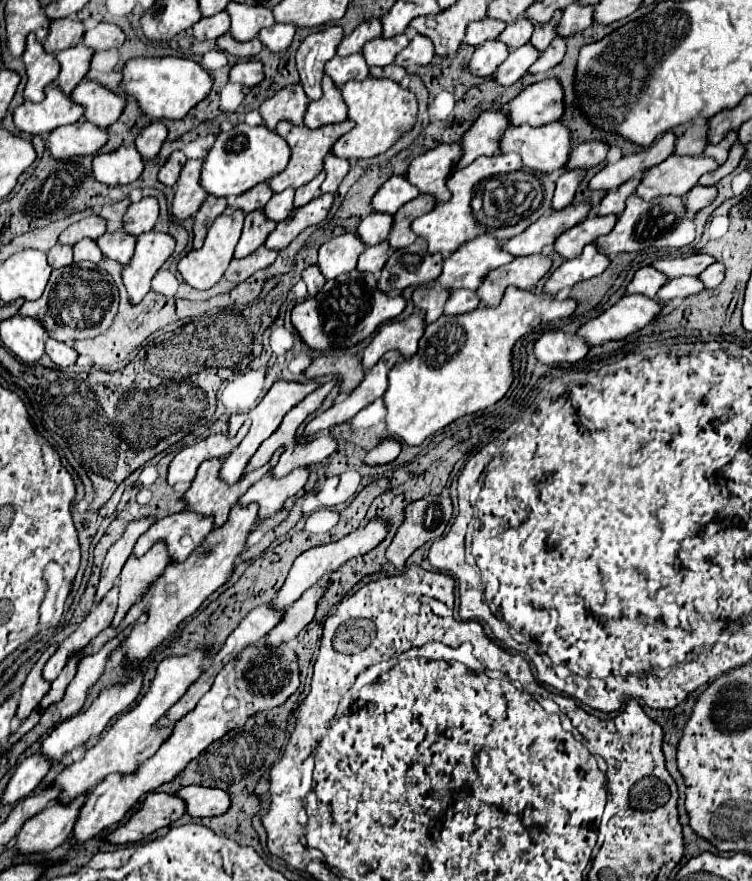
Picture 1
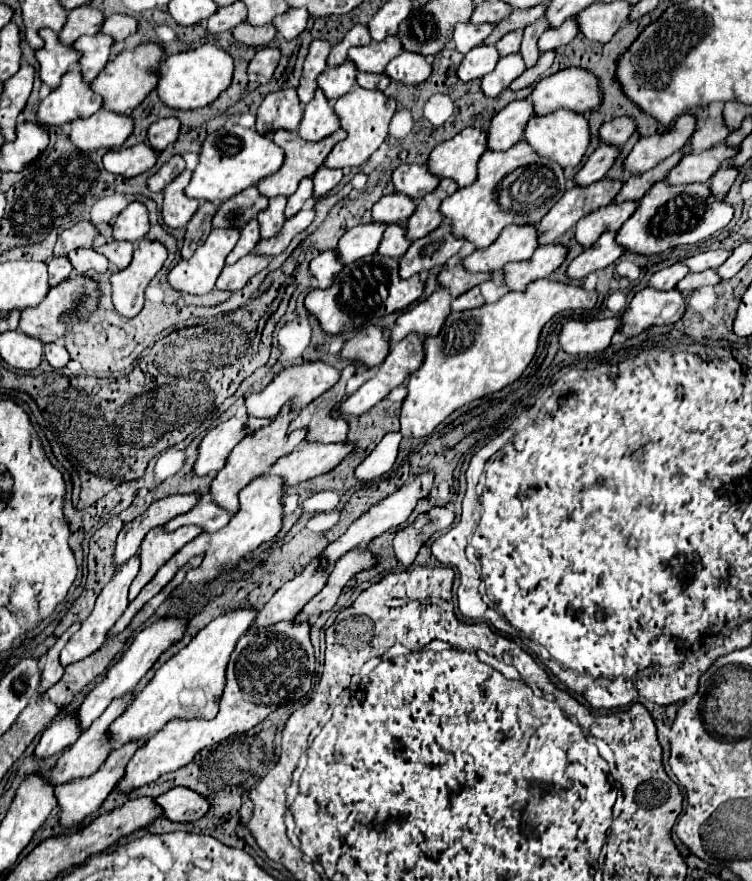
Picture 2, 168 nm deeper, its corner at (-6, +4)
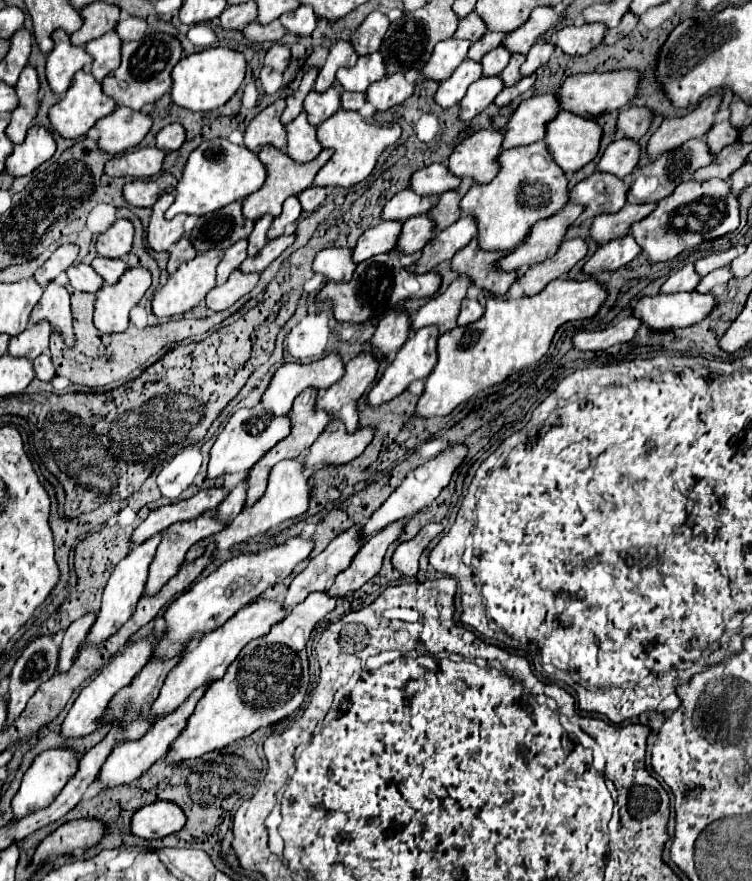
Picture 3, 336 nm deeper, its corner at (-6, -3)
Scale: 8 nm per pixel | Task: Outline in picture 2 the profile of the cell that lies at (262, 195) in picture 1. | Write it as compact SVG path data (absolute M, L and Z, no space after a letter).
M249 188L249 192L241 192L241 196L233 196L221 204L213 216L213 228L243 228L249 220L253 220L263 208L267 208L267 198L257 192L257 188Z

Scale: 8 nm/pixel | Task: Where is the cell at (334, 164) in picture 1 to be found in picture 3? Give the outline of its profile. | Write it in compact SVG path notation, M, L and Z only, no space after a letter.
M313 185L313 187L305 189L305 191L299 195L299 199L301 199L303 211L315 211L319 205L325 203L325 199L327 199L327 189Z

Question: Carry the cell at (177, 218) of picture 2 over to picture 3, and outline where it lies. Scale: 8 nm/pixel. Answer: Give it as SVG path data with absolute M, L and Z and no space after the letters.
M165 193L153 205L153 215L147 227L147 241L149 241L149 247L155 251L167 251L183 235L183 223L187 215L177 215L171 221L165 219L165 211L171 207L173 199L175 199L173 193Z

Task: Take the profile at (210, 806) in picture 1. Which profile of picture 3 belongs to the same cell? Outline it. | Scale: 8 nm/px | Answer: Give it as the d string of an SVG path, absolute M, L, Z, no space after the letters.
M157 801L141 807L131 819L133 835L143 839L157 839L169 833L177 833L185 827L187 815L177 803Z

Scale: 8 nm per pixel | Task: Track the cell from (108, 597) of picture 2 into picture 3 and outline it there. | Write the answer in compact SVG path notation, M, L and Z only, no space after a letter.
M161 533L149 537L145 543L133 547L127 557L123 561L119 561L119 565L115 567L113 575L109 577L107 581L107 587L103 591L103 603L101 603L101 609L97 613L97 619L93 623L93 627L89 629L87 633L87 643L89 645L103 645L111 635L115 635L127 621L129 617L133 615L139 599L141 599L141 593L143 593L143 587L145 587L145 581L147 581L147 569L149 569L149 563L153 561L153 555L155 555L155 549L161 541Z

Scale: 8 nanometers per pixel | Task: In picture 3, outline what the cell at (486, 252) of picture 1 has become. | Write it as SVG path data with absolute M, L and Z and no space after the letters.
M567 203L557 215L549 219L537 221L529 235L505 257L501 257L495 265L503 271L517 271L521 267L531 267L535 263L541 263L549 257L553 257L563 243L563 235L567 227L581 215L583 207Z

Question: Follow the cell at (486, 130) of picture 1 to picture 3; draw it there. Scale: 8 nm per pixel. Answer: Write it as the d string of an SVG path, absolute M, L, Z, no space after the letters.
M553 93L523 99L505 127L503 149L513 149L519 145L541 141L545 123L549 123L549 119L555 119L557 113L559 107Z

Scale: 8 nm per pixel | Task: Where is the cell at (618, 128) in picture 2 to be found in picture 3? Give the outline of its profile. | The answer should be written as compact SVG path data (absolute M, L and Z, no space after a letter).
M627 107L621 109L617 119L617 133L623 137L639 141L651 125L651 111L647 107Z

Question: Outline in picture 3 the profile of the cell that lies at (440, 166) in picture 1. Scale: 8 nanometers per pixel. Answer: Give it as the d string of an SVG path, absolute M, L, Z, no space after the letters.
M493 129L469 135L449 155L449 173L457 177L471 177L477 185L489 183L497 173L495 157L501 153L501 141L503 131Z

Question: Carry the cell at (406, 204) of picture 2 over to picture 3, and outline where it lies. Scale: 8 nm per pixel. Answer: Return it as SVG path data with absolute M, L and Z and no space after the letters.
M405 189L405 191L397 193L391 201L387 201L387 205L381 211L381 219L383 221L389 221L389 219L391 221L405 221L409 217L427 213L429 207L433 207L431 199L417 197L413 191Z

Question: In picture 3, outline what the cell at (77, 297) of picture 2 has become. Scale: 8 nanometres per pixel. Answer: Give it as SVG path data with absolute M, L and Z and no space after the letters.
M39 321L35 325L31 325L29 329L21 331L19 335L11 337L9 341L9 355L17 355L17 357L27 357L27 359L35 359L39 357L43 351L49 349L49 335L51 335L51 325L49 321Z

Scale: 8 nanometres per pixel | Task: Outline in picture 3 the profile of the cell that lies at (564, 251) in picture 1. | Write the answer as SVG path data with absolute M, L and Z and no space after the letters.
M653 203L649 205L625 205L621 211L611 215L597 215L591 225L591 239L597 245L603 245L611 239L625 237L629 233L631 223L641 221L655 209Z

